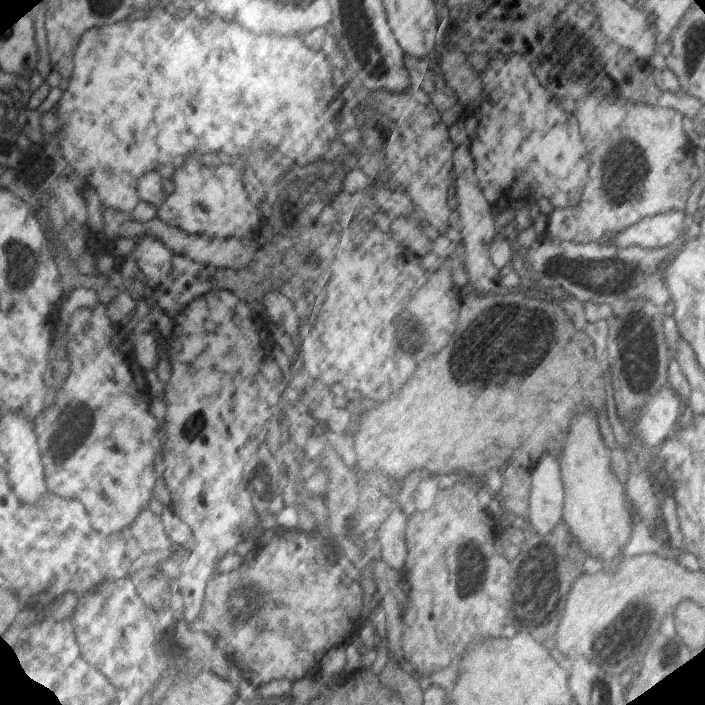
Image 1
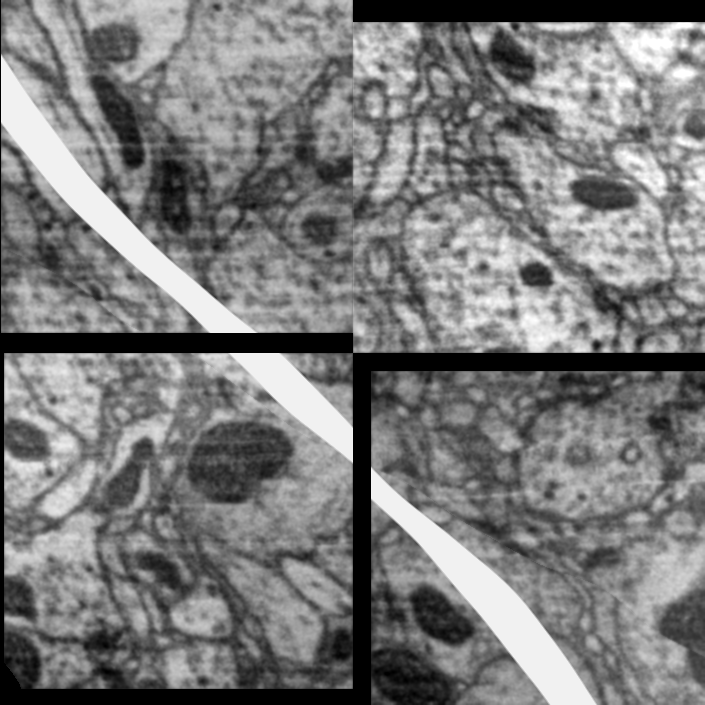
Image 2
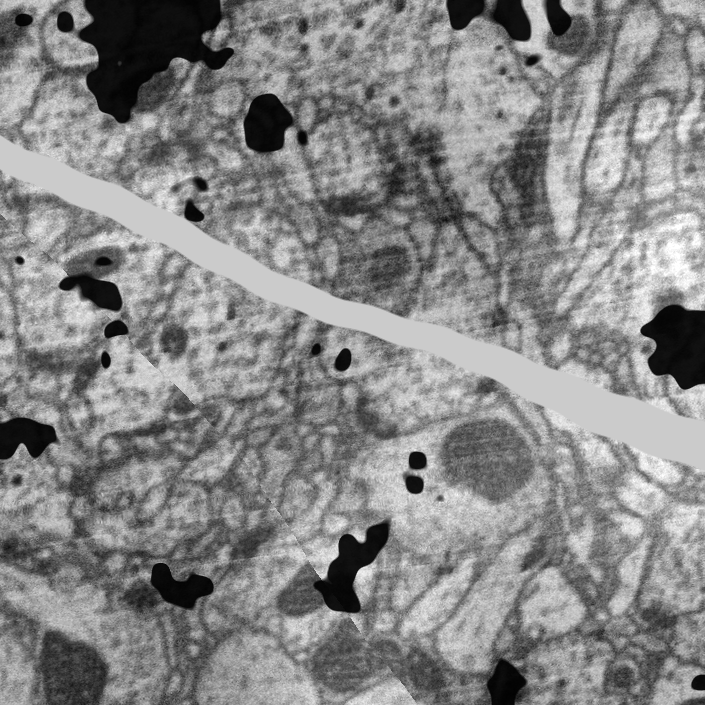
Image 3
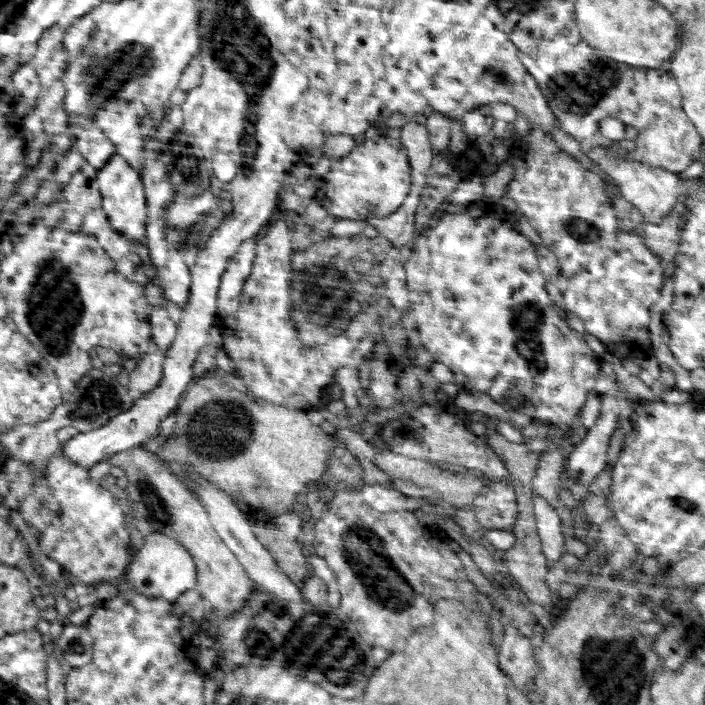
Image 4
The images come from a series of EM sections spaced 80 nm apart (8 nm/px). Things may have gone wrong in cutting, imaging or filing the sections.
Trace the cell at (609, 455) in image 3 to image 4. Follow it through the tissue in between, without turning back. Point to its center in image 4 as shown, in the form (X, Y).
(150, 372)

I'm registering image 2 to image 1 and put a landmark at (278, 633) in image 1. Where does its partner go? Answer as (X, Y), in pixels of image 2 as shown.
(619, 468)

